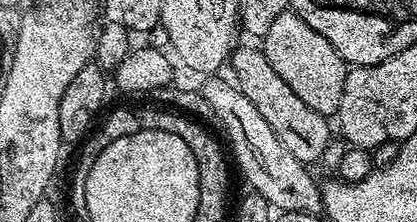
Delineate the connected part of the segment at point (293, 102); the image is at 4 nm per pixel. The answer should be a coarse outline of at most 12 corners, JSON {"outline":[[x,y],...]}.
{"outline":[[258,46],[229,67],[245,97],[297,161],[318,164],[333,138]]}

